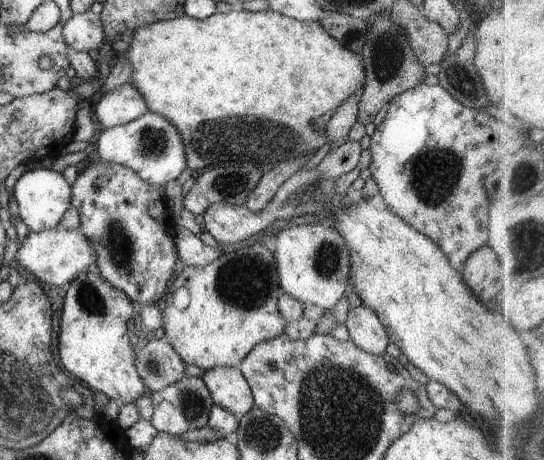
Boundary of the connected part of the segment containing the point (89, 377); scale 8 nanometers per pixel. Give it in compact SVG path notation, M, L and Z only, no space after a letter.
M96 268L80 273L65 290L57 347L63 369L84 381L93 391L105 393L119 406L129 402L141 403L147 389L135 365L134 338L127 330L127 321L135 311L133 302L103 279Z

